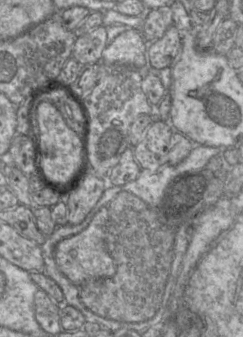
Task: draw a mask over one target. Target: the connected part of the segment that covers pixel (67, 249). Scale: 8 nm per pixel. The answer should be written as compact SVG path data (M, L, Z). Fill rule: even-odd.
M103 206L83 231L62 239L55 247L54 260L57 268L75 285L81 286L89 280L111 277L116 272L115 262L106 248L107 220L108 208Z

